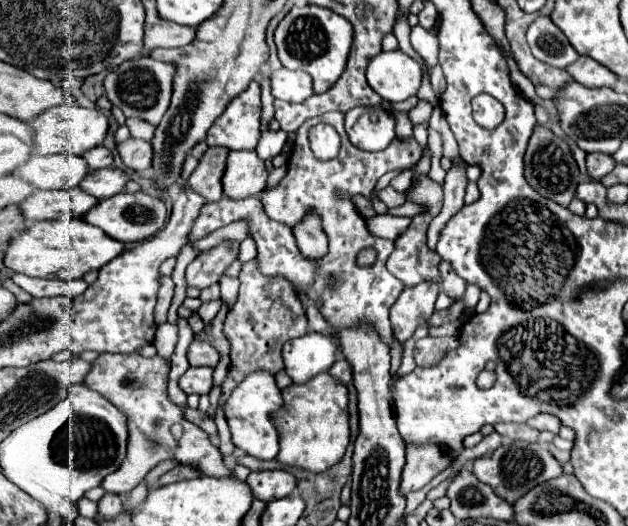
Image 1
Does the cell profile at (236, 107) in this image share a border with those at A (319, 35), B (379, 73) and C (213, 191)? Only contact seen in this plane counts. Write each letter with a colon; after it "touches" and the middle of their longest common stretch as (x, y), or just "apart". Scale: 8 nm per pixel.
A: apart
B: apart
C: touches (221, 147)

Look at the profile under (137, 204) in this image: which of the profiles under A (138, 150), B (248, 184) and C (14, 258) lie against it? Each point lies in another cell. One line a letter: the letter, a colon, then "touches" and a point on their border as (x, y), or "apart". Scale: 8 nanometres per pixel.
A: apart
B: apart
C: touches (103, 231)

